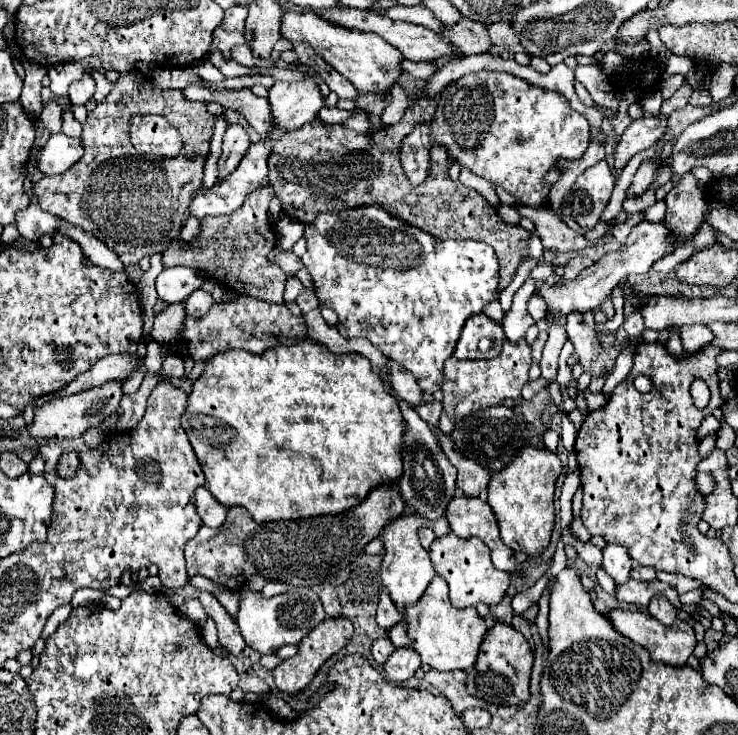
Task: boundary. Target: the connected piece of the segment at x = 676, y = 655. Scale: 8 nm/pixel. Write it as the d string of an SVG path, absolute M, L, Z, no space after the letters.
M620 608L604 612L604 616L612 622L614 630L618 630L622 636L630 638L634 644L640 644L642 648L646 648L654 662L664 662L664 664L670 664L670 666L682 666L682 664L686 664L688 656L696 648L694 630L692 630L690 624L682 624L682 620L676 620L668 628L668 626L660 624L656 618L652 618L652 616L644 614L644 612L638 612L638 610L620 610Z

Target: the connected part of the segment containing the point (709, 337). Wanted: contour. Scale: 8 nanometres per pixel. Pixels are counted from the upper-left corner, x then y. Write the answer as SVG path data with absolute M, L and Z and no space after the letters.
M693 324L681 326L680 337L684 344L684 350L694 353L700 347L709 344L713 340L714 334L706 325Z

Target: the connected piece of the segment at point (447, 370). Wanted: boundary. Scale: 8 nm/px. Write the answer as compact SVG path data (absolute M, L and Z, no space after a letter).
M526 340L522 342L504 342L502 352L496 358L490 360L456 360L450 358L444 366L442 374L442 416L440 416L440 428L448 434L454 430L458 418L466 418L466 414L486 410L490 406L504 404L506 398L520 398L522 386L528 382L528 368L532 364L532 352Z

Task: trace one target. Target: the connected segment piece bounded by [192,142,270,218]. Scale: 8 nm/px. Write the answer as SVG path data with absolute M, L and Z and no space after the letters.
M256 142L256 144L252 144L250 150L248 150L248 154L242 158L238 170L232 176L228 176L220 184L214 184L210 190L200 188L196 192L194 202L192 202L192 216L206 218L206 216L222 216L222 214L236 212L244 204L248 192L254 192L254 190L258 190L258 188L262 188L262 186L268 184L268 168L266 168L268 154L270 154L270 144L268 142Z

